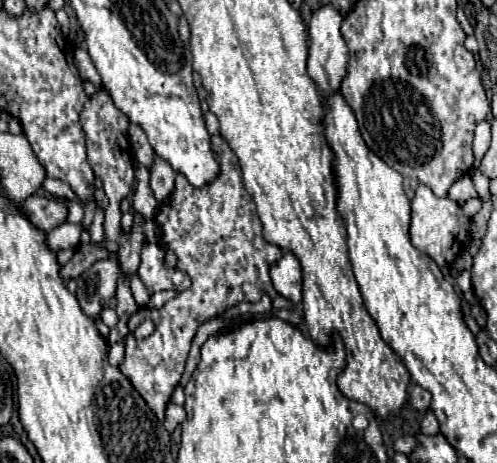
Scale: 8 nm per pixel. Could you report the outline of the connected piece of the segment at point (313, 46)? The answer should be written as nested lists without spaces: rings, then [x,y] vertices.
[[[327,3],[313,13],[313,17],[309,21],[309,29],[307,29],[307,33],[309,33],[307,71],[309,71],[311,79],[317,83],[323,97],[337,91],[341,85],[341,77],[345,77],[345,61],[349,59],[349,53],[347,53],[345,39],[339,31],[341,23],[343,23],[343,15],[331,3]]]

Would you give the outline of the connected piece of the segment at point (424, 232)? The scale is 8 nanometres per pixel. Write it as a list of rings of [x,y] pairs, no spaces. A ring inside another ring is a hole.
[[[419,185],[415,191],[415,197],[411,201],[411,227],[409,227],[409,237],[411,243],[433,257],[433,261],[441,267],[447,269],[453,259],[463,251],[469,235],[469,223],[471,219],[461,211],[461,207],[451,201],[449,197],[437,197],[427,185]],[[459,233],[461,233],[461,249],[459,249]]]

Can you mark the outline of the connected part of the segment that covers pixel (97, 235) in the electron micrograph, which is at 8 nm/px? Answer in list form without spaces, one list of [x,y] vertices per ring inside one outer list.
[[[99,207],[95,211],[95,219],[93,219],[93,225],[91,225],[89,233],[91,233],[91,241],[95,245],[99,245],[103,241],[103,211]]]

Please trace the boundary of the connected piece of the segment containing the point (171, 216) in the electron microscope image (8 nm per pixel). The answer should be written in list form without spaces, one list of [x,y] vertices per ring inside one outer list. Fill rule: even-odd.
[[[213,135],[211,149],[219,161],[217,177],[203,187],[193,187],[185,175],[177,173],[173,193],[159,205],[153,219],[159,225],[159,245],[173,249],[178,257],[176,266],[181,271],[187,271],[191,287],[177,293],[161,309],[141,307],[131,317],[131,331],[135,331],[145,319],[155,323],[155,331],[141,341],[129,335],[125,339],[125,361],[119,367],[161,421],[165,419],[165,407],[171,399],[171,391],[179,383],[185,369],[189,345],[197,327],[217,317],[231,305],[241,301],[257,303],[263,293],[269,293],[271,299],[277,295],[269,277],[269,267],[283,253],[277,245],[263,239],[255,203],[243,187],[239,161],[231,147],[221,135]]]

